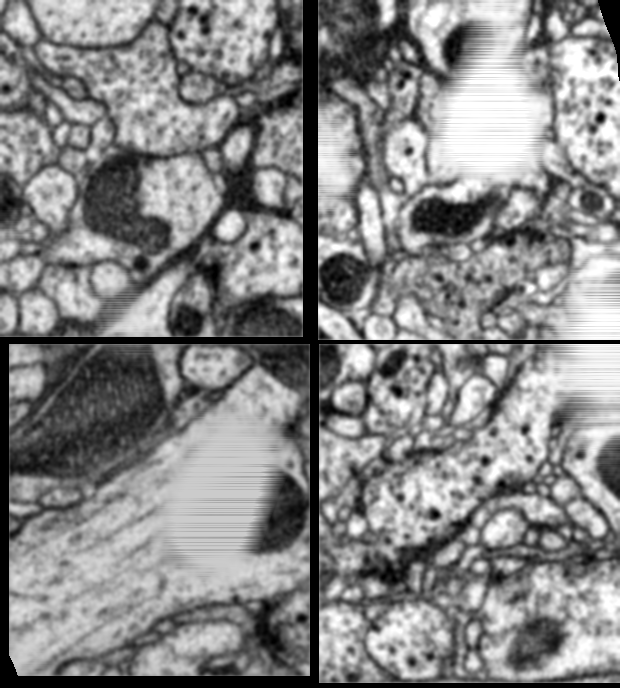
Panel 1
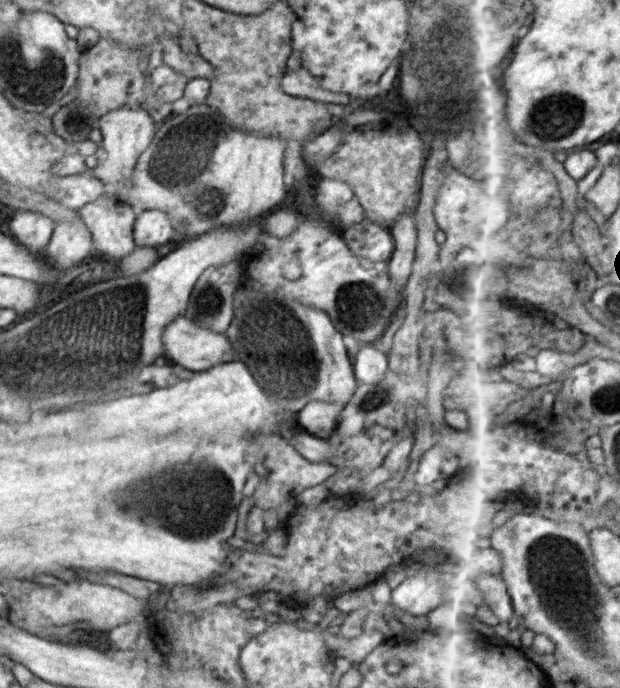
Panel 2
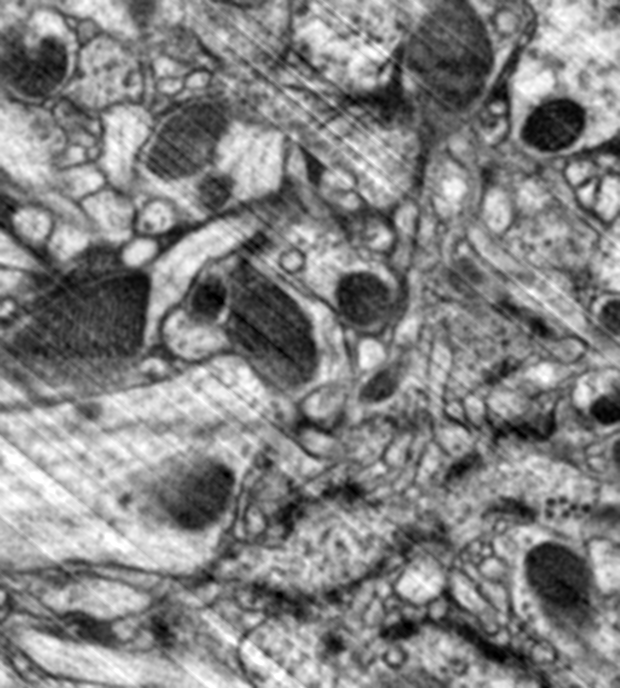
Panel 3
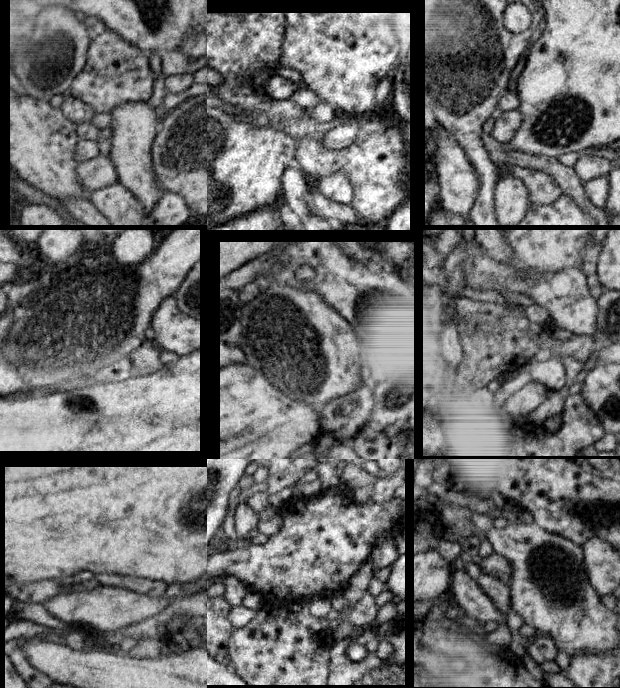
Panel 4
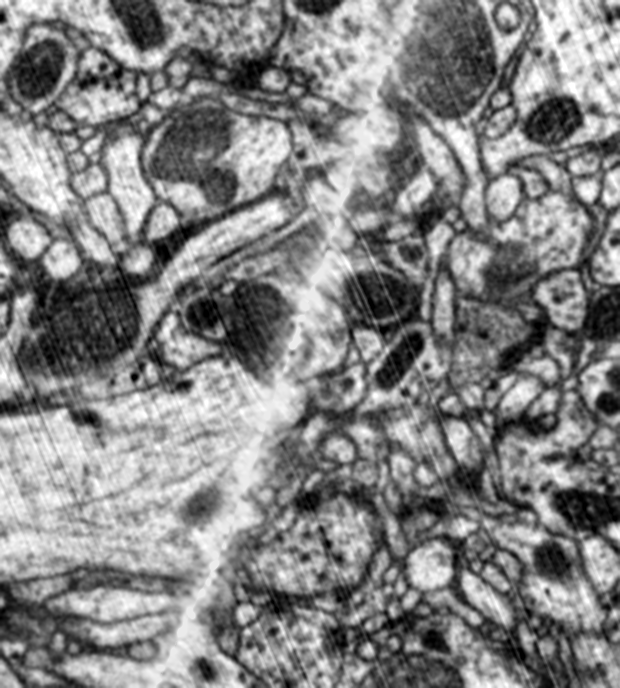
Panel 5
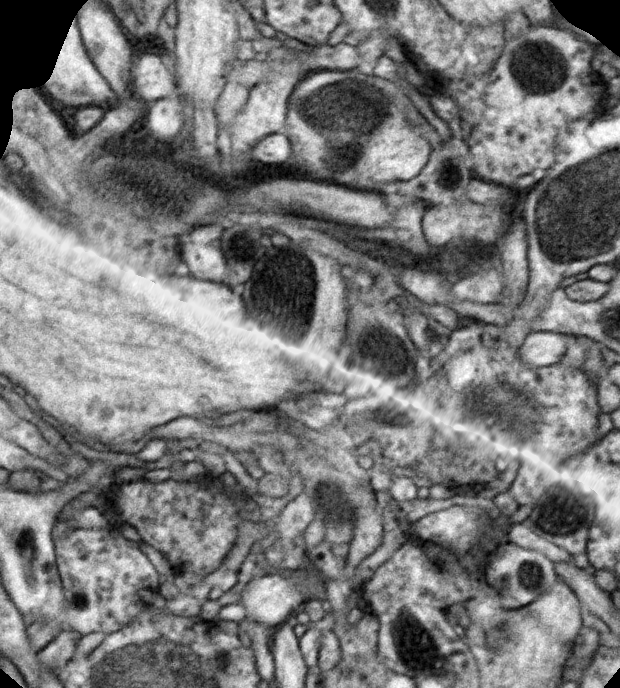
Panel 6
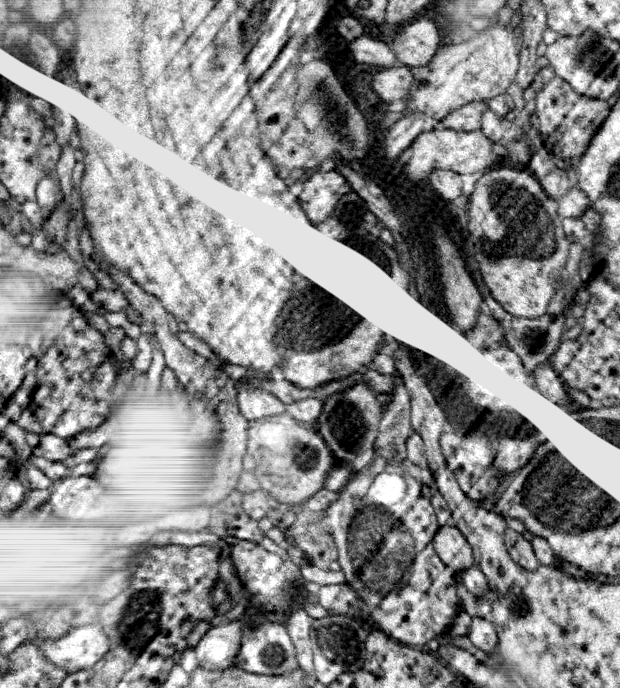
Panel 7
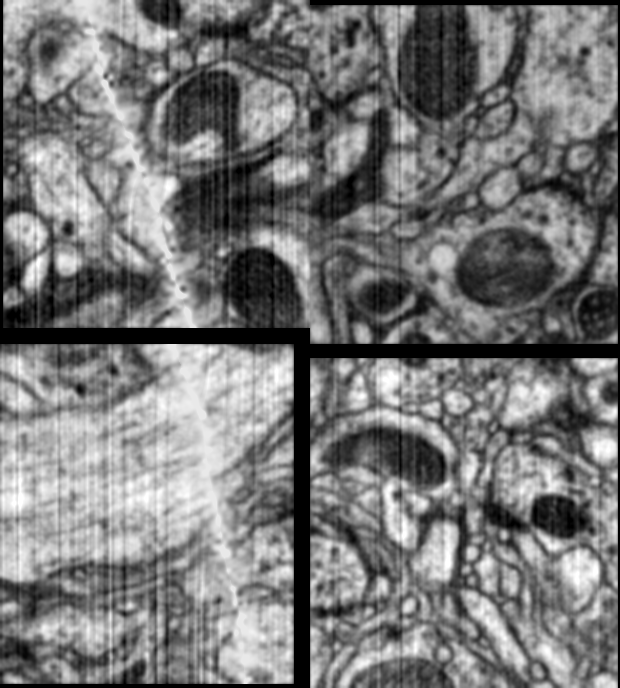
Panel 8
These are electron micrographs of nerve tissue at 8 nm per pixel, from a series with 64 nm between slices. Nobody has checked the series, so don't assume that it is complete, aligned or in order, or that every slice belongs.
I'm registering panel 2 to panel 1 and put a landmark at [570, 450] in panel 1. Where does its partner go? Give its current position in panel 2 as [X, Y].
[504, 531]

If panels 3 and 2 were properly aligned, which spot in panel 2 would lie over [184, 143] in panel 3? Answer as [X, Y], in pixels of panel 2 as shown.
[183, 151]

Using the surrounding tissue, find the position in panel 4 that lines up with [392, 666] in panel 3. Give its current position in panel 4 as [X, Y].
[383, 663]

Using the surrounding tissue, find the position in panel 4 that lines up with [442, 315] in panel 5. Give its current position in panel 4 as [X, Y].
[449, 318]

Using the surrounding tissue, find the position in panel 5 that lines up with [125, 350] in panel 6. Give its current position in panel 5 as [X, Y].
[161, 473]

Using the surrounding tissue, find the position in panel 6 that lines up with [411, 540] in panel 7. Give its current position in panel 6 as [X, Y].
[514, 379]

